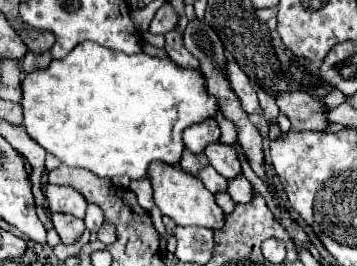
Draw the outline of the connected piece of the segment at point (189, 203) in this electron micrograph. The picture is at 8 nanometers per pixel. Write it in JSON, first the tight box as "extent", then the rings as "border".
{"extent":[147,162,223,228],"border":[[[151,162],[147,170],[147,178],[153,186],[155,206],[169,218],[173,218],[179,226],[205,226],[205,228],[221,228],[223,226],[223,210],[215,204],[213,194],[199,182],[197,176],[183,172],[179,166],[167,166],[165,162]]]}

